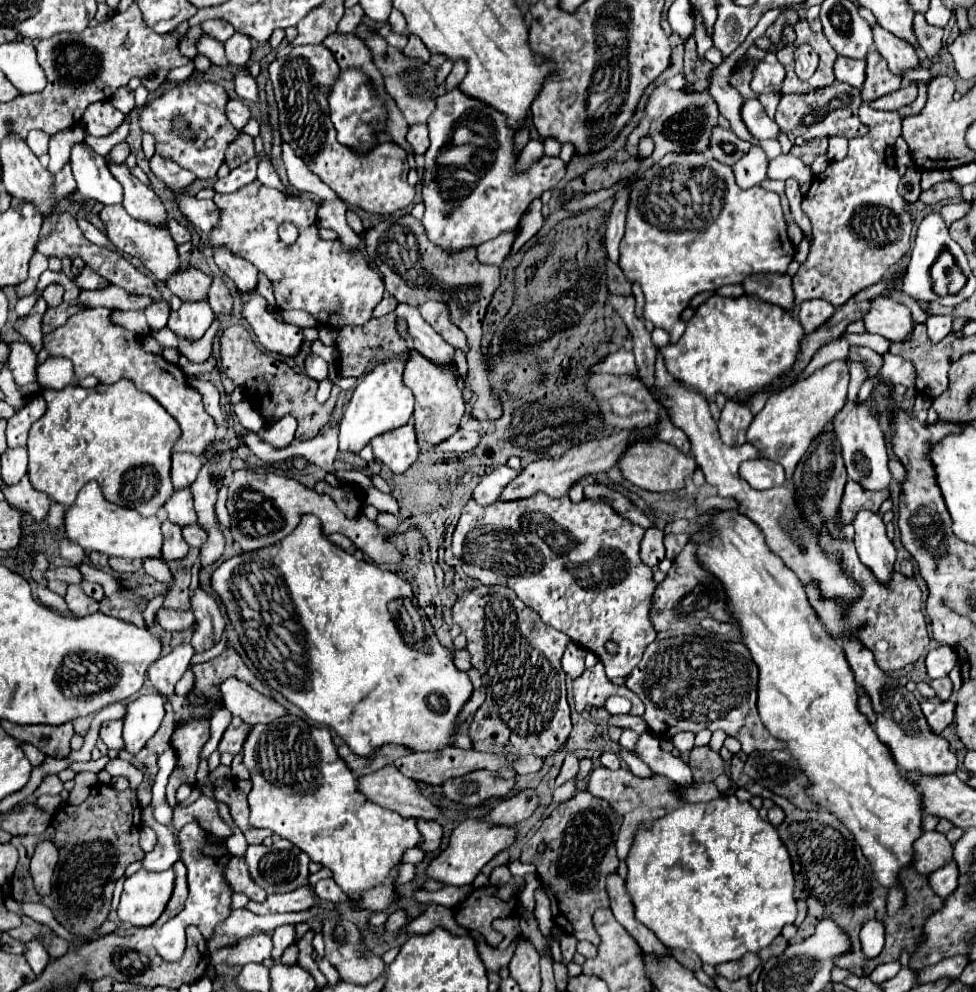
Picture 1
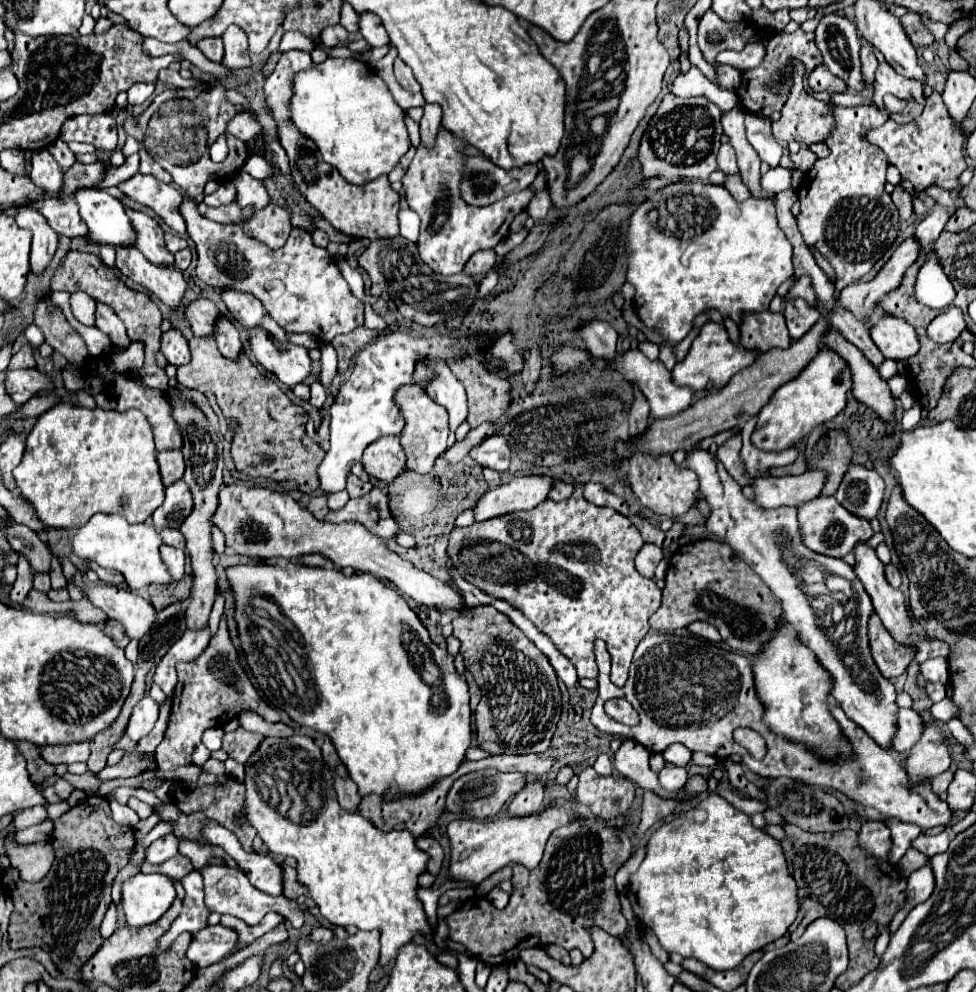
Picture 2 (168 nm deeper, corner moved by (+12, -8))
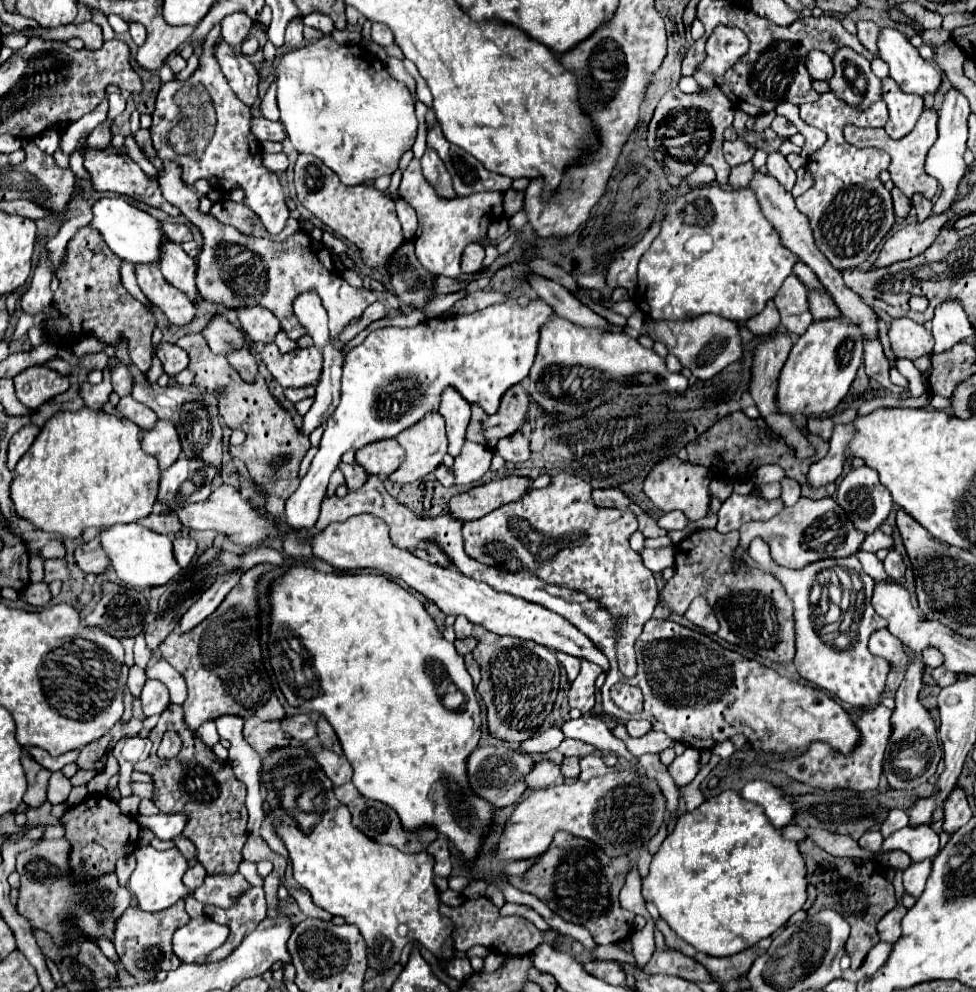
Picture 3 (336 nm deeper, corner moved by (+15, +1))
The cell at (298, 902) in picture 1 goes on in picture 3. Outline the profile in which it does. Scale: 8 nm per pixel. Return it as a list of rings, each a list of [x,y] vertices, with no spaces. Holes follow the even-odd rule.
[[[249,887],[241,897],[237,897],[235,905],[231,905],[229,909],[205,905],[203,911],[209,919],[227,925],[231,929],[227,941],[219,949],[209,953],[205,959],[205,963],[215,963],[219,959],[225,959],[243,941],[243,937],[265,919],[267,913],[265,891],[263,887]]]

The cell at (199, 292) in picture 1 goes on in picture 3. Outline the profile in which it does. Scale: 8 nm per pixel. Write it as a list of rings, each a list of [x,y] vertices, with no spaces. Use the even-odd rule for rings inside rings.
[[[225,317],[211,319],[211,323],[203,331],[203,337],[207,339],[213,353],[221,353],[221,355],[225,355],[229,351],[235,351],[235,349],[241,349],[241,345],[243,347],[249,345],[245,333],[241,333],[239,329],[229,325]]]

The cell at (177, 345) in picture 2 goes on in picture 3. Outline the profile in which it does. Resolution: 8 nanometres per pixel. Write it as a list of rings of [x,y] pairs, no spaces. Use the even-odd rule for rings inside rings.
[[[161,343],[157,349],[157,357],[163,363],[163,369],[169,377],[175,377],[177,373],[187,369],[187,365],[189,365],[187,353],[181,347],[171,345],[171,343]]]

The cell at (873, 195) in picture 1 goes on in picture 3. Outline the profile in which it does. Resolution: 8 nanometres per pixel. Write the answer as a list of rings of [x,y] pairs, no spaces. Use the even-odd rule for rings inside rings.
[[[831,91],[823,93],[819,101],[799,105],[801,119],[827,133],[827,141],[809,159],[809,169],[815,175],[815,185],[795,199],[797,209],[809,217],[817,247],[839,271],[861,265],[889,233],[895,213],[891,193],[879,181],[879,171],[887,169],[889,155],[879,149],[857,149],[843,139],[845,125],[857,127],[883,127],[889,119],[887,105],[879,101],[869,111],[849,109],[833,97]]]

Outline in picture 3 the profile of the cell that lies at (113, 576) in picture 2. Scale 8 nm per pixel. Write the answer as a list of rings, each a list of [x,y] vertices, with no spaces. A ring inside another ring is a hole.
[[[91,539],[75,549],[75,563],[85,575],[89,575],[89,573],[101,575],[101,573],[105,573],[107,565],[109,565],[109,557],[101,549],[101,541]]]

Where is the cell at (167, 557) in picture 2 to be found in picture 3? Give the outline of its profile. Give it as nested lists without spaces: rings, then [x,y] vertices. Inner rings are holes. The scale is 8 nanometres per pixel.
[[[175,537],[173,539],[175,545],[175,559],[181,567],[187,567],[197,551],[197,541],[191,537]]]

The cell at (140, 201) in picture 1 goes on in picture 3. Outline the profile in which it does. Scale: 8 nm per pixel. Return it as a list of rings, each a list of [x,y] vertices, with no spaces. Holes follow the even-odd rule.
[[[165,241],[165,257],[161,259],[159,269],[173,287],[181,289],[193,301],[193,305],[197,305],[197,263],[193,257],[189,257],[177,243]]]

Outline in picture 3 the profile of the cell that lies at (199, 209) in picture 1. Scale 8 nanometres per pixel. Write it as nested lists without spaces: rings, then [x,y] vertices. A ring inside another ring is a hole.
[[[85,147],[83,149],[83,161],[85,161],[85,169],[91,175],[91,183],[93,183],[95,191],[111,191],[111,193],[117,193],[117,195],[127,195],[127,197],[131,197],[135,201],[141,201],[141,203],[151,205],[151,207],[157,207],[157,209],[165,211],[171,217],[181,215],[181,211],[177,207],[173,207],[171,203],[165,201],[159,183],[155,179],[149,179],[129,155],[117,155],[117,153],[109,155],[109,153],[101,151],[101,149]]]

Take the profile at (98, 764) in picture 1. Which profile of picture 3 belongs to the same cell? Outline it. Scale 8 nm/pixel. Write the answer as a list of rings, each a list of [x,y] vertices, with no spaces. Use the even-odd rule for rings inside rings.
[[[169,705],[155,729],[151,731],[149,739],[153,741],[151,755],[135,765],[135,771],[149,773],[153,781],[153,803],[159,807],[161,813],[189,813],[189,825],[185,827],[183,835],[191,839],[197,847],[197,859],[207,869],[209,875],[233,875],[237,867],[209,867],[209,839],[217,843],[217,849],[225,855],[239,855],[245,841],[247,841],[247,807],[245,807],[245,783],[241,783],[229,765],[229,761],[221,761],[215,753],[195,735],[183,721],[183,709],[179,705]],[[167,729],[179,731],[183,739],[183,749],[173,759],[159,759],[157,745]]]

